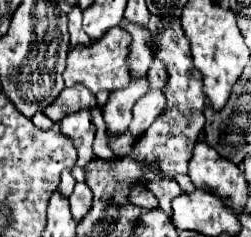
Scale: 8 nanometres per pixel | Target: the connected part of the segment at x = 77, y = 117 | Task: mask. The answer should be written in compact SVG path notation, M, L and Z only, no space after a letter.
M81 110L81 112L75 112L71 116L65 116L61 122L61 134L71 138L71 142L75 144L77 148L77 166L87 166L91 162L91 158L95 156L93 154L93 138L95 138L95 124L93 124L93 118L87 110Z

